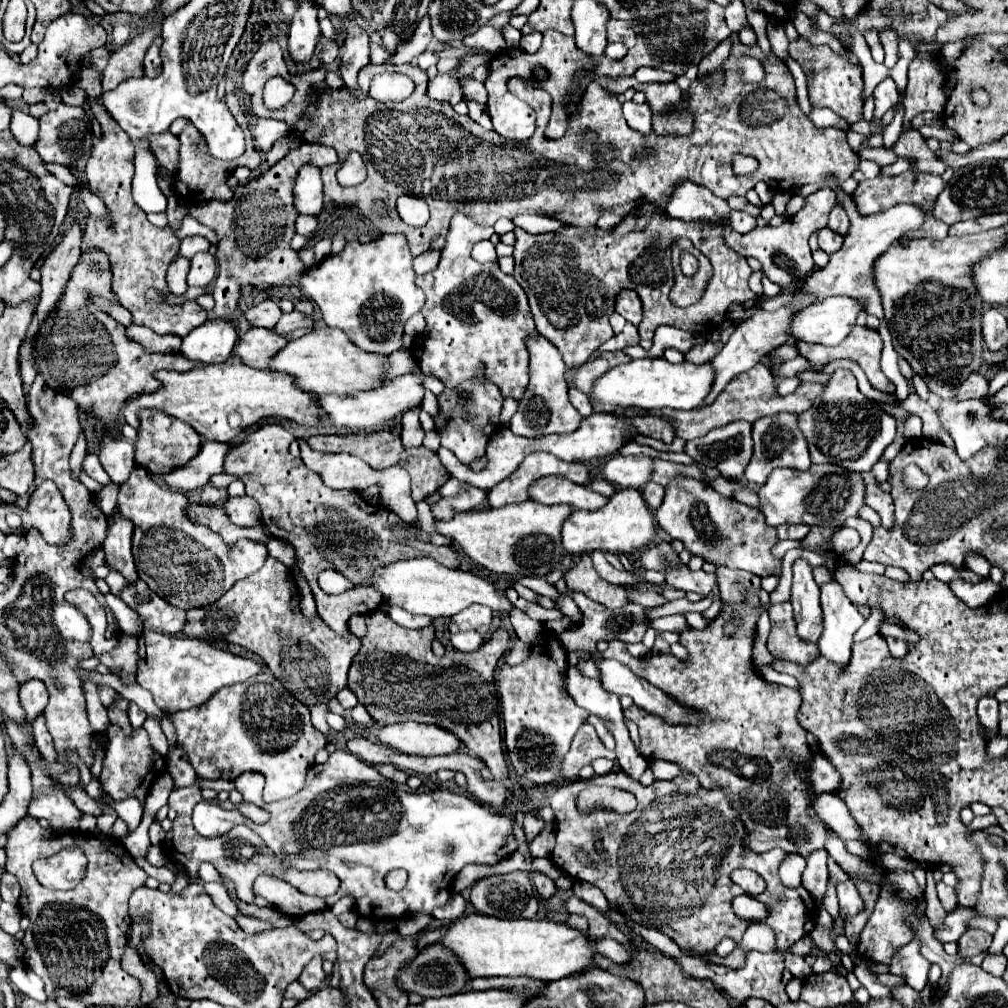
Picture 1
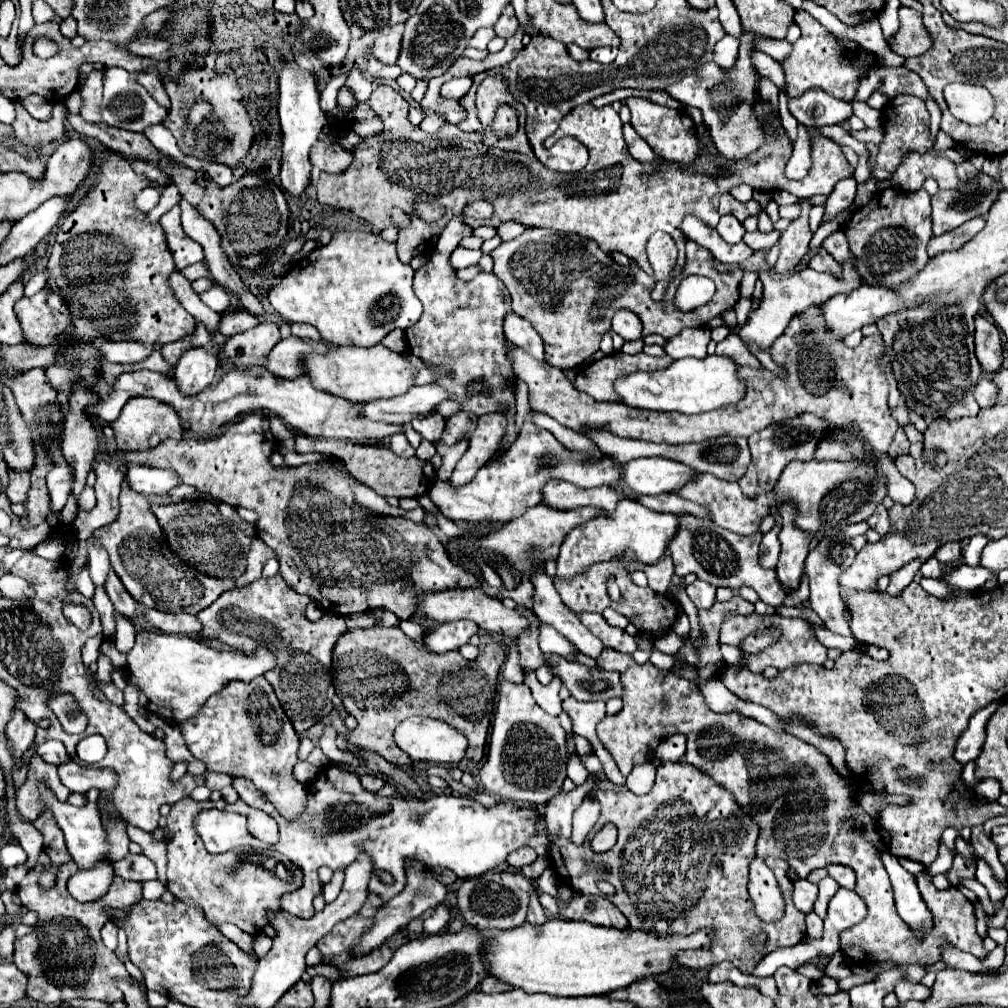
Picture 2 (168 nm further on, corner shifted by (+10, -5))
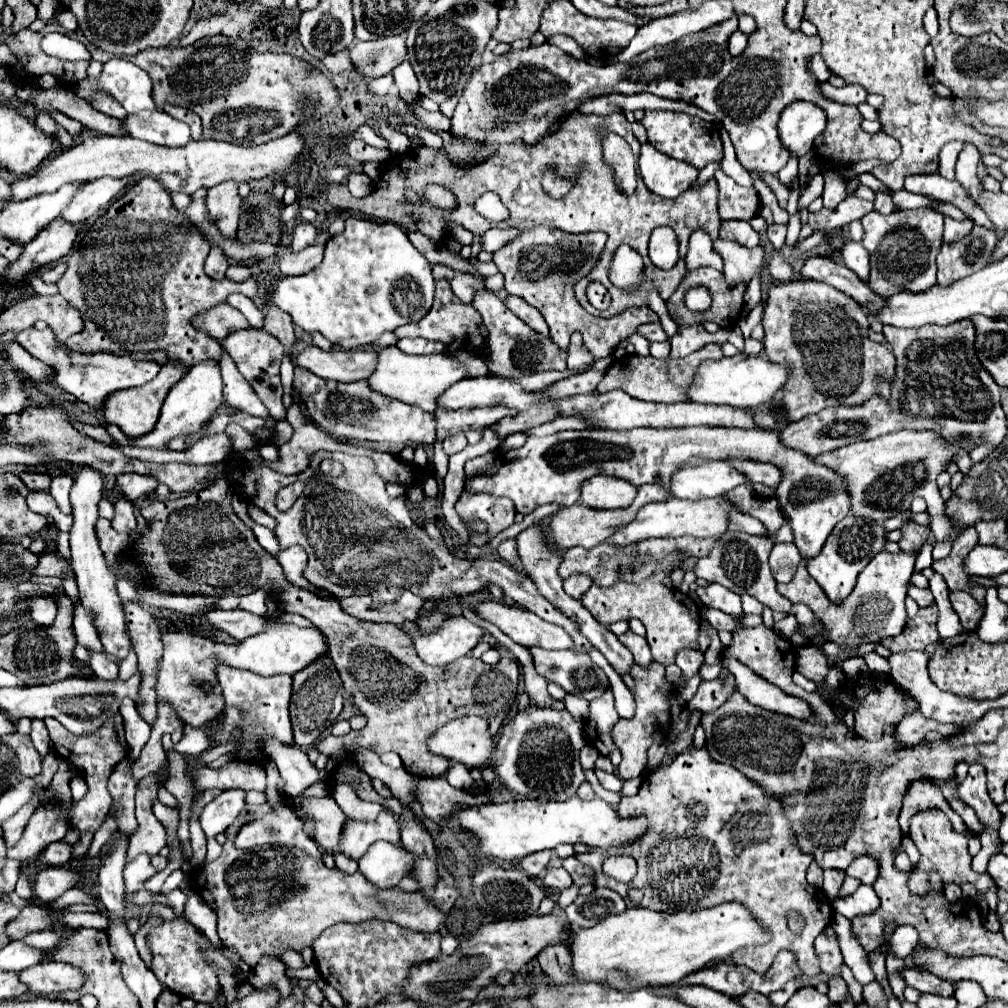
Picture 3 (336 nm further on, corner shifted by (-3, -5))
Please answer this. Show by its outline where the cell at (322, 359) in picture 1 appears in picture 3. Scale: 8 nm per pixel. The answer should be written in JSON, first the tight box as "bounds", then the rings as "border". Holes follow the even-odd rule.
{"bounds":[366,346,464,412],"border":[[[398,346],[380,348],[378,352],[376,370],[370,378],[366,378],[368,386],[388,398],[400,400],[404,404],[422,406],[426,412],[434,412],[434,400],[444,392],[450,384],[464,378],[464,368],[456,362],[456,358],[448,354],[430,354],[430,356],[418,356],[418,354],[406,354]]]}

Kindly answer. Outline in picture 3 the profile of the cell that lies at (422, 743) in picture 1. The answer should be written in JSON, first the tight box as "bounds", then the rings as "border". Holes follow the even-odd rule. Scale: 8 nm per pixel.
{"bounds":[428,716,494,768],"border":[[[464,716],[438,728],[428,738],[428,750],[468,768],[480,768],[494,750],[488,722],[480,716]]]}

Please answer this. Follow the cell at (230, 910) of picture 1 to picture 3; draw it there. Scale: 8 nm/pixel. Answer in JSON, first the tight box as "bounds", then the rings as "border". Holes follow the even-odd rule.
{"bounds":[248,956,292,998],"border":[[[264,956],[264,960],[260,960],[258,966],[254,966],[250,970],[252,976],[248,976],[248,982],[254,988],[262,988],[266,984],[276,984],[280,988],[282,998],[288,998],[292,994],[292,984],[286,978],[286,966],[278,960],[272,960],[272,956]]]}

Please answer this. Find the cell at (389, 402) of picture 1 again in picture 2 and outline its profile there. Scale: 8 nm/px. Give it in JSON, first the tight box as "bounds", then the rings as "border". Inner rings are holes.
{"bounds":[363,384,451,424],"border":[[[425,384],[425,386],[411,388],[403,396],[367,402],[363,408],[363,414],[375,422],[409,424],[415,418],[429,416],[437,408],[437,404],[449,398],[451,394],[439,384]]]}

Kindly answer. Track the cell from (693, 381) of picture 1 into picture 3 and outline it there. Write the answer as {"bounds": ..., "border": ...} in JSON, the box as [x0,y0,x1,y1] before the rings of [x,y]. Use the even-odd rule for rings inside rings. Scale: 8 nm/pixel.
{"bounds":[686,354,786,408],"border":[[[736,354],[732,358],[720,358],[720,360],[704,360],[696,372],[694,380],[686,392],[690,402],[698,404],[726,404],[732,408],[754,408],[764,402],[770,402],[772,396],[784,386],[786,382],[786,370],[778,364],[772,364],[770,360],[762,356],[748,356],[748,354]]]}

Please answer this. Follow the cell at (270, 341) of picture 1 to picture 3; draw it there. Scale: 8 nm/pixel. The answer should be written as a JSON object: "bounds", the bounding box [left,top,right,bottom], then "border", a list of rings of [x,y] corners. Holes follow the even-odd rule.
{"bounds":[296,346,376,382],"border":[[[306,346],[296,354],[296,366],[310,370],[324,380],[354,382],[364,380],[376,366],[376,352],[368,350],[322,350],[318,346]]]}

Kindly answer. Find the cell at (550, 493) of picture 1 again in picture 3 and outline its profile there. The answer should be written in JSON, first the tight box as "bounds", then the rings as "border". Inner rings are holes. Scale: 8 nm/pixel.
{"bounds":[580,476,636,508],"border":[[[612,476],[588,478],[580,490],[580,502],[590,508],[628,508],[636,496],[636,486]]]}

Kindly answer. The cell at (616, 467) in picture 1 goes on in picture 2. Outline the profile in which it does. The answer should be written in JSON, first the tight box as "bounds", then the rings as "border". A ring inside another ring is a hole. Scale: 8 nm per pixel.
{"bounds":[621,458,697,496],"border":[[[637,458],[623,464],[621,484],[637,496],[673,494],[697,474],[691,466],[669,458]]]}

